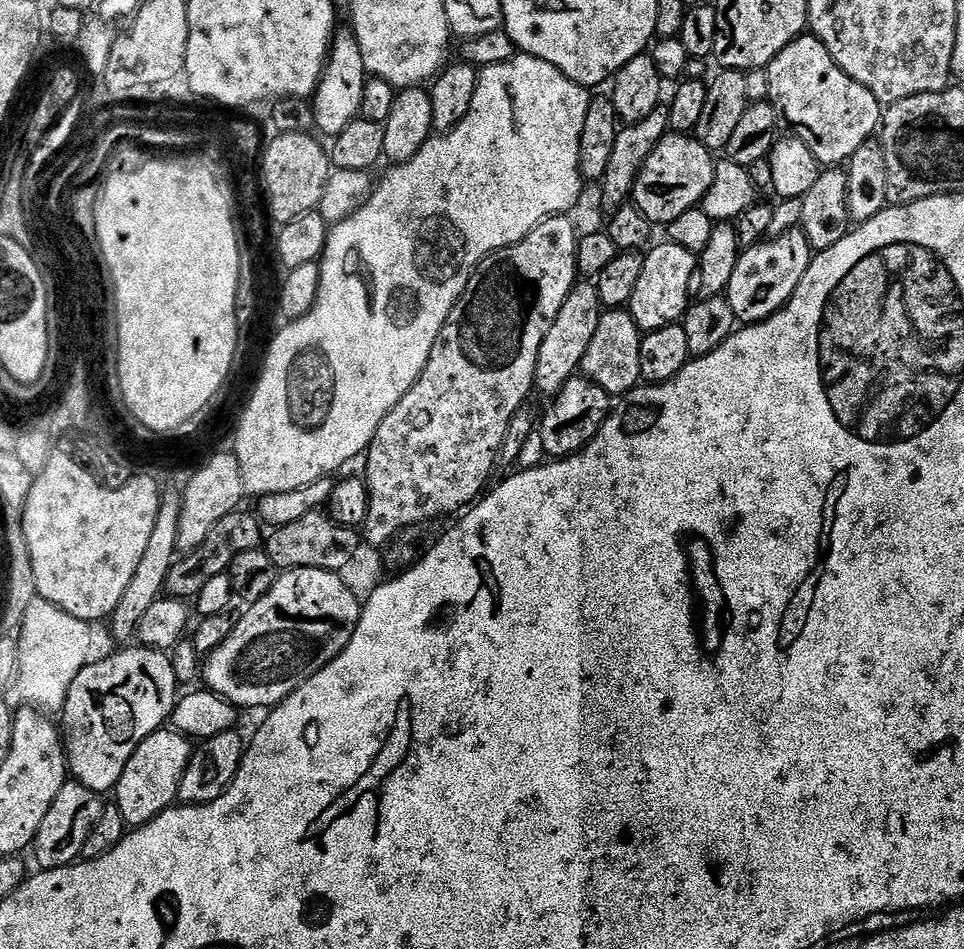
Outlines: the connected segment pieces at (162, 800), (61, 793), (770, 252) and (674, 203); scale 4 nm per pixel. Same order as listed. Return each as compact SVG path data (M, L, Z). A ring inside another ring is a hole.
M161 730L150 734L134 750L130 762L122 770L122 778L114 789L114 803L122 810L122 818L129 829L140 828L148 824L158 814L177 803L180 794L182 774L190 762L194 751L193 741L181 732Z
M65 782L62 790L58 790L30 845L30 852L36 855L41 869L66 868L80 860L82 846L86 846L86 838L90 838L90 830L94 830L94 822L102 818L102 810L106 807L105 801L100 800L103 800L101 793L75 782Z
M791 235L765 238L737 255L726 293L733 321L744 326L762 322L784 307L784 303L794 294L802 274L808 268L810 256L803 247L796 248L792 239Z
M668 134L654 146L651 153L644 160L636 180L632 183L631 203L644 216L649 225L666 226L678 218L678 214L686 214L691 208L697 207L709 188L714 171L713 153L700 145L699 141L688 134Z

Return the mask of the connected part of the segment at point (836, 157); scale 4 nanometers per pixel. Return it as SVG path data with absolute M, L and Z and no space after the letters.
M801 34L792 40L773 58L766 69L768 75L767 103L772 105L779 123L792 131L793 141L805 144L806 150L814 154L821 166L840 166L852 159L863 144L869 143L882 119L882 105L873 98L858 82L851 80L835 62L832 55L822 46L820 40L811 34Z

